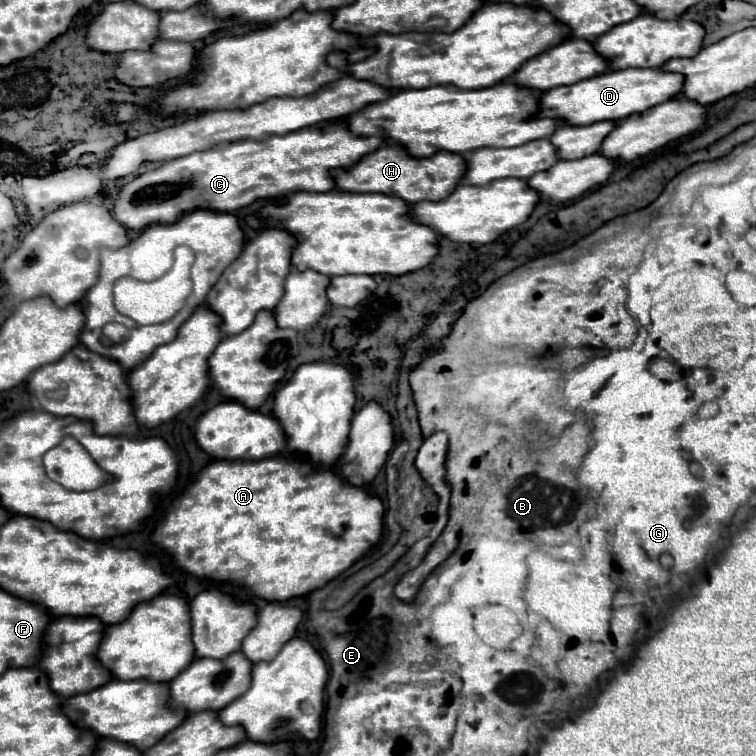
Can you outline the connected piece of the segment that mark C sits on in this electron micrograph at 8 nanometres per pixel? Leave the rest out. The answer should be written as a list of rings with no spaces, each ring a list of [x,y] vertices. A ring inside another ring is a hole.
[[[342,120],[326,122],[320,126],[308,126],[302,130],[288,132],[284,136],[268,136],[264,140],[240,140],[232,144],[224,144],[218,148],[192,152],[182,158],[174,158],[170,162],[164,162],[160,168],[150,170],[142,176],[136,176],[132,182],[122,186],[118,200],[114,202],[114,218],[124,224],[130,230],[144,230],[150,224],[170,224],[176,222],[178,216],[196,210],[196,208],[210,208],[218,212],[234,212],[238,208],[250,206],[254,200],[276,200],[284,198],[296,192],[330,192],[336,188],[332,170],[342,168],[348,170],[352,164],[356,164],[366,154],[374,152],[386,142],[384,136],[356,136],[348,132],[348,124]]]

